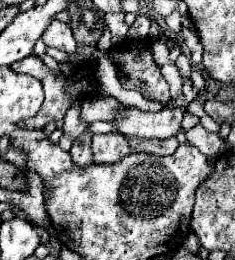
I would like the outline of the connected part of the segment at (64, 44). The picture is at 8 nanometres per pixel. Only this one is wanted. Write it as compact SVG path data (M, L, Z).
M51 21L51 25L45 29L41 39L45 41L47 47L55 47L65 53L75 53L75 49L77 49L77 43L73 39L73 31L71 31L69 23Z

